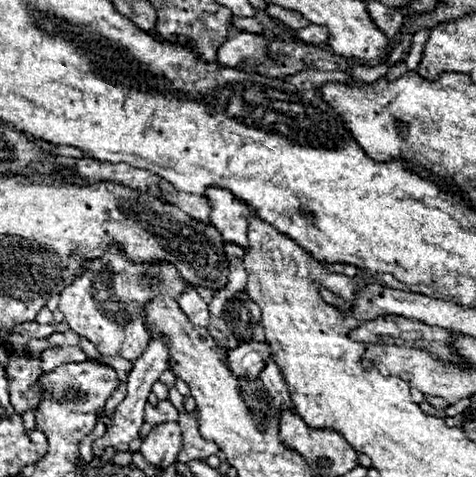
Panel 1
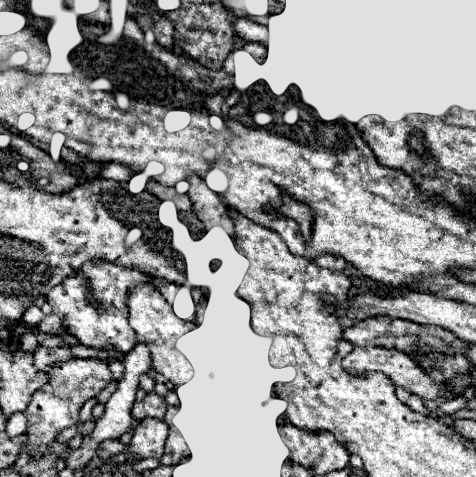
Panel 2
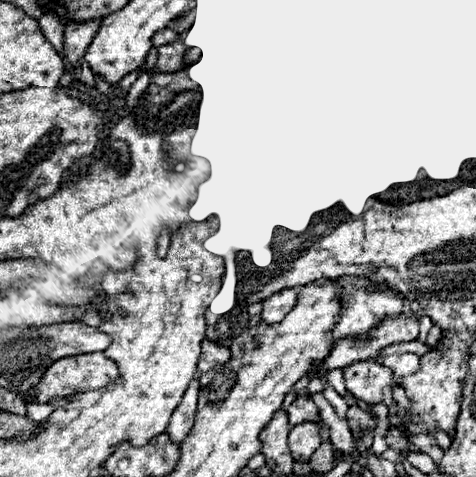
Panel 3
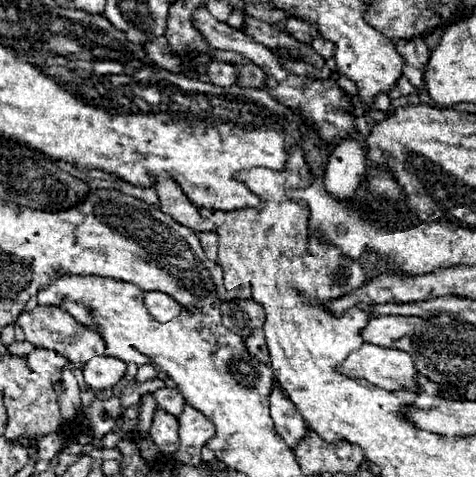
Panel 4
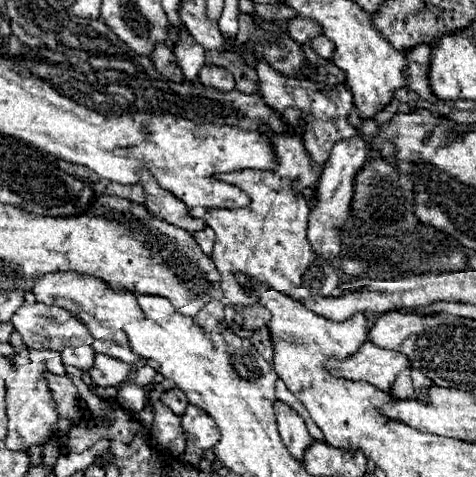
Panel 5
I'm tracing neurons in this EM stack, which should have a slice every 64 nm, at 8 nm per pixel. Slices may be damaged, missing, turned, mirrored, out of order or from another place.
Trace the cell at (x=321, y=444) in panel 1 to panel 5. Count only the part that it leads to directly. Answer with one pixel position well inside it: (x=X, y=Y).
(x=321, y=459)

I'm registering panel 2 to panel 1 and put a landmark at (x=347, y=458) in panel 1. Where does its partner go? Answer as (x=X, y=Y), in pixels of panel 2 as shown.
(x=335, y=454)

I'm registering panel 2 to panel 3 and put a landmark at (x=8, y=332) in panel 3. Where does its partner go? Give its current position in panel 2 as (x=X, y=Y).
(x=445, y=330)

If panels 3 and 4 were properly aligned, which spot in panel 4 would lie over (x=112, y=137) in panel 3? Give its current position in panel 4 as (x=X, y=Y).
(x=347, y=150)

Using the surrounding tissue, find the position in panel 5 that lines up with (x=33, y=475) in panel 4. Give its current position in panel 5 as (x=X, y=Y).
(x=36, y=475)

